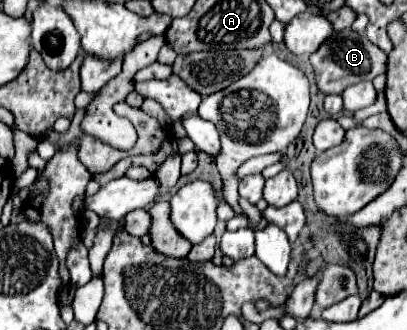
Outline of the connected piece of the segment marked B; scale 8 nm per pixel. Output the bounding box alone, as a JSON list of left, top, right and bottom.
[310,29,386,93]

